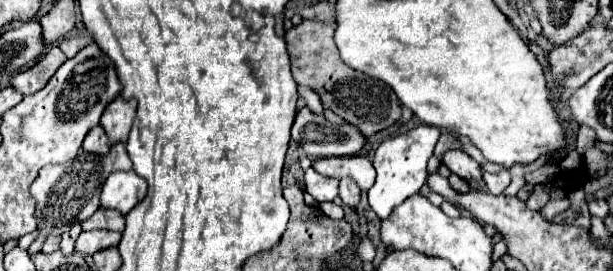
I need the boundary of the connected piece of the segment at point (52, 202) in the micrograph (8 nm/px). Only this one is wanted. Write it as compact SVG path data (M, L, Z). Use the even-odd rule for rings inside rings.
M112 145L106 157L96 157L92 153L80 151L78 157L66 165L46 165L38 179L30 185L30 193L36 201L36 215L38 217L38 237L28 247L28 255L40 253L44 241L50 235L62 235L70 225L88 219L100 207L100 187L106 177L114 171L130 171L132 161L124 149L124 145Z

